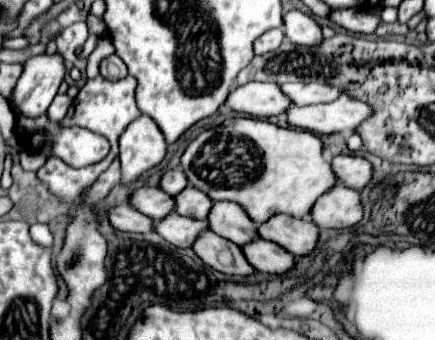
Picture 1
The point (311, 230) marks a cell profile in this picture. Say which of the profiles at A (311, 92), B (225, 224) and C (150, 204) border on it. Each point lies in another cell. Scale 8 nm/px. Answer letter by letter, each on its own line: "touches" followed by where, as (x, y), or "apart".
A: apart
B: touches (258, 232)
C: apart

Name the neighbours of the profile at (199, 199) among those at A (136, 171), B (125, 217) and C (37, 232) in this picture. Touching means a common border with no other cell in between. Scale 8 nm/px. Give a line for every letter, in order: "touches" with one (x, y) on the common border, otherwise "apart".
A: apart
B: apart
C: apart

